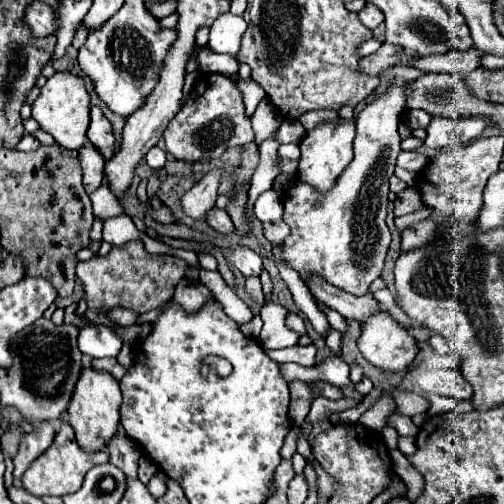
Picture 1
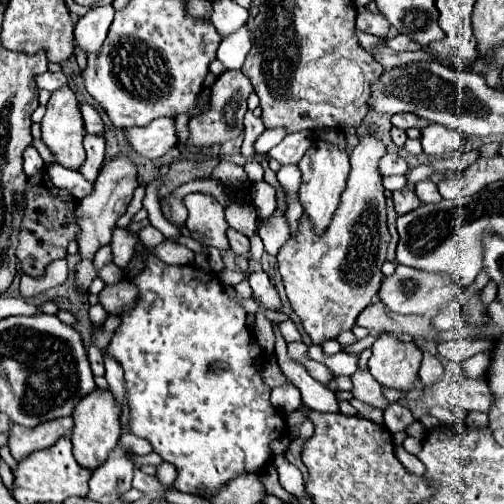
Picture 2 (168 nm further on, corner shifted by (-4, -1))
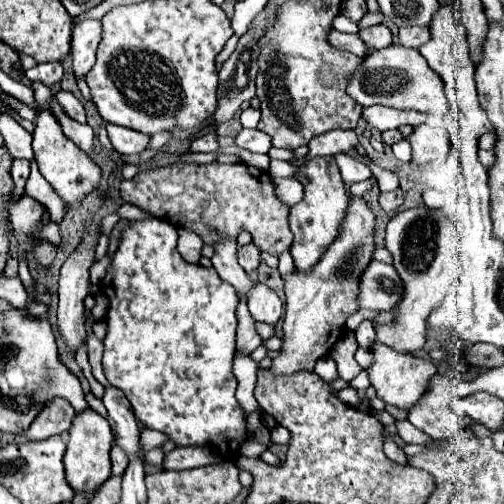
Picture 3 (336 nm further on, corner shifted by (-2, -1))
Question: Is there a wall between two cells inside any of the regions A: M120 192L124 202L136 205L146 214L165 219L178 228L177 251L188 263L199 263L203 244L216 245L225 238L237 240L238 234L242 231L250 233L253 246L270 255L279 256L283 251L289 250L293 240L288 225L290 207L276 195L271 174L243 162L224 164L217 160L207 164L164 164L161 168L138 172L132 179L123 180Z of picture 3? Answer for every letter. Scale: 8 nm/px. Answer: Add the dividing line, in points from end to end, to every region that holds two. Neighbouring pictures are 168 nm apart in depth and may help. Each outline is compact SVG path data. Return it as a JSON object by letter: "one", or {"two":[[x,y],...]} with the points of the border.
{"A":{"two":[[178,228],[187,228],[195,232],[203,243]]}}

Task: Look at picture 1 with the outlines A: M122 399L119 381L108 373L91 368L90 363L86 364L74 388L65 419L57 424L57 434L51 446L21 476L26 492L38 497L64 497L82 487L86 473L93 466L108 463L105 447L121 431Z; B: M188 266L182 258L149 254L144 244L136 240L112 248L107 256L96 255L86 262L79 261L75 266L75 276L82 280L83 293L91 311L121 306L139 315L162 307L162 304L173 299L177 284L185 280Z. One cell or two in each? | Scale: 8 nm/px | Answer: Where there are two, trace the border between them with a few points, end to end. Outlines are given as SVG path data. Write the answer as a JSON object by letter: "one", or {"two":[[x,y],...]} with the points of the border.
{"A":{"two":[[65,418],[74,432],[75,441],[85,451],[93,452],[104,449]]},"B":"one"}

